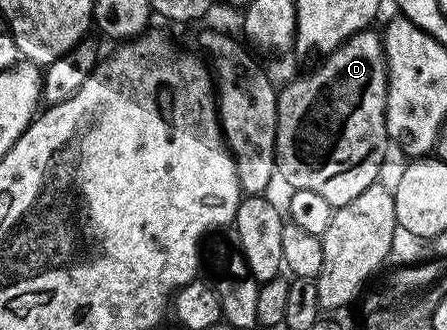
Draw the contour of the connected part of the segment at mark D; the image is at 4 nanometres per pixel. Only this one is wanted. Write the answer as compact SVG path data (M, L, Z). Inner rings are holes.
M367 27L336 47L311 73L295 79L291 85L281 86L278 94L278 126L274 163L279 178L290 184L291 190L316 191L332 206L352 203L360 191L368 191L379 180L378 172L386 161L386 52L381 32Z

